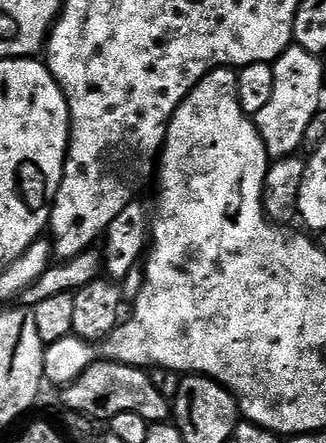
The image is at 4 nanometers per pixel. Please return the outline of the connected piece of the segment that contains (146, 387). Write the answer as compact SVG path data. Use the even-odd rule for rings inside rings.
M97 361L82 372L78 378L72 383L67 384L63 388L65 408L79 415L87 415L93 421L110 421L118 413L142 413L142 417L146 417L149 425L157 423L166 423L170 419L170 401L166 397L162 397L162 393L158 393L158 389L154 385L152 375L147 370L131 367L125 363L117 363L115 361Z

